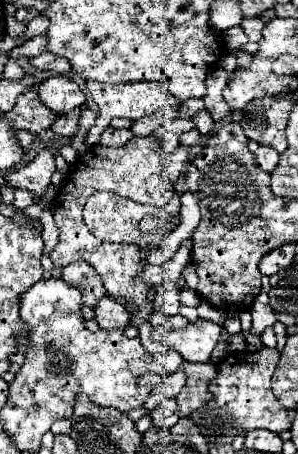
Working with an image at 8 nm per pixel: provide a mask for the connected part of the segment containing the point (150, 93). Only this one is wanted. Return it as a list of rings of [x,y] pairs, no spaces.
[[[88,80],[86,82],[90,96],[94,98],[94,102],[98,104],[100,116],[96,120],[96,126],[90,130],[86,144],[88,146],[96,146],[100,142],[100,132],[108,126],[108,120],[112,118],[130,118],[130,120],[140,120],[144,116],[152,116],[158,110],[170,108],[170,106],[178,106],[180,102],[168,92],[168,88],[160,82],[132,82],[132,84],[104,84],[104,82],[96,82],[96,80]]]

